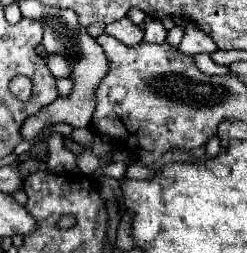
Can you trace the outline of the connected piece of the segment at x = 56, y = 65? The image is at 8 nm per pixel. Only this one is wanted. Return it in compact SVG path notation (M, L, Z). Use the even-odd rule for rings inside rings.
M48 56L48 68L54 72L58 78L70 78L70 64L64 60L64 56Z

